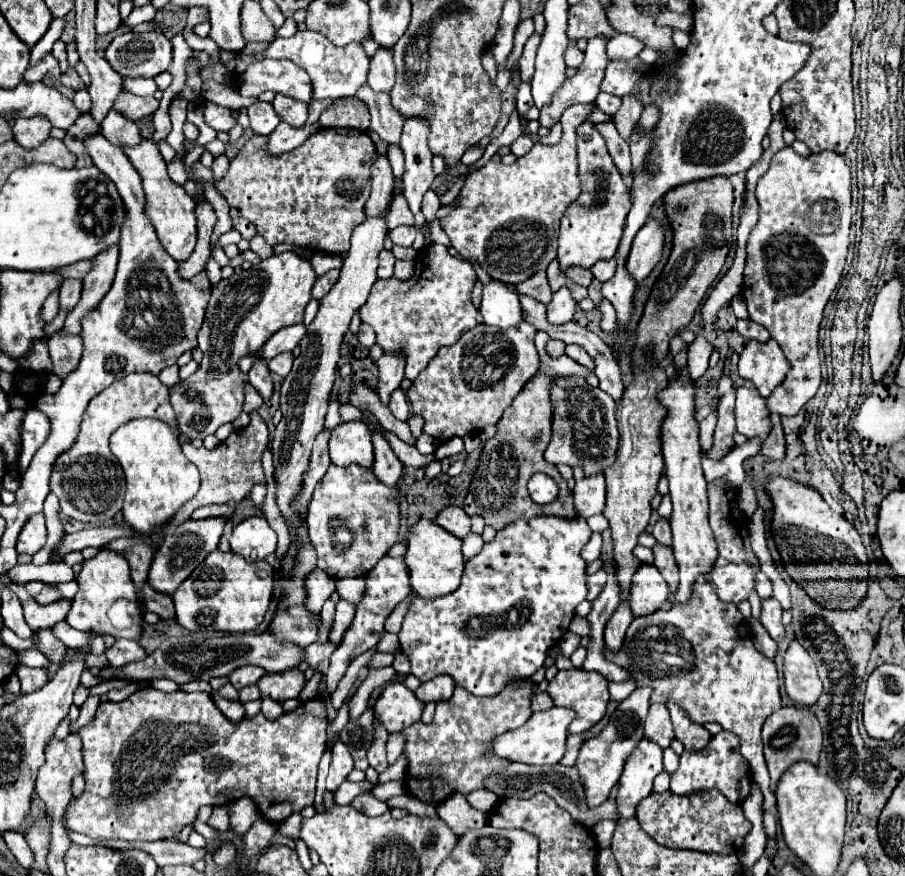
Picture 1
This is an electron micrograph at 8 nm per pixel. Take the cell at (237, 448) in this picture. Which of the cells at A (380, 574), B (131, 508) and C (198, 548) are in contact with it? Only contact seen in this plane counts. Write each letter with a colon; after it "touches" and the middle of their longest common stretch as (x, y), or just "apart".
A: apart
B: touches (199, 481)
C: touches (181, 523)

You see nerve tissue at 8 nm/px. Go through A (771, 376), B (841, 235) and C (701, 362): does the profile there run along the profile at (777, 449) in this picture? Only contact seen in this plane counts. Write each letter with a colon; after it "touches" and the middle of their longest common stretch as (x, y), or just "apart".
A: apart
B: touches (776, 413)
C: apart

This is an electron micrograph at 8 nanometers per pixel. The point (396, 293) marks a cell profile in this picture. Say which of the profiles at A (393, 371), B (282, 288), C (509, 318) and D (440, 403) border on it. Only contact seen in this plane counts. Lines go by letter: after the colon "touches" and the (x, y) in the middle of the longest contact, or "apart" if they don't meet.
A: touches (405, 357)
B: apart
C: touches (479, 314)
D: touches (444, 346)

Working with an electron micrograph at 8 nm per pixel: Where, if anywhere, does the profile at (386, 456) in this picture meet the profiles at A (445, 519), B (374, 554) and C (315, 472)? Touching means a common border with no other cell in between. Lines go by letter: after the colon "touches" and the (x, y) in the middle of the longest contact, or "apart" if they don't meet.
A: apart
B: touches (381, 481)
C: apart

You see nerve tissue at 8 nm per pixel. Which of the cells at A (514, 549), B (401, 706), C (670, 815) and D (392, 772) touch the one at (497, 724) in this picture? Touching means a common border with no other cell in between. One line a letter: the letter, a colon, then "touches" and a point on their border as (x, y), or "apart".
A: touches (493, 695)
B: touches (410, 725)
C: apart
D: touches (407, 764)

